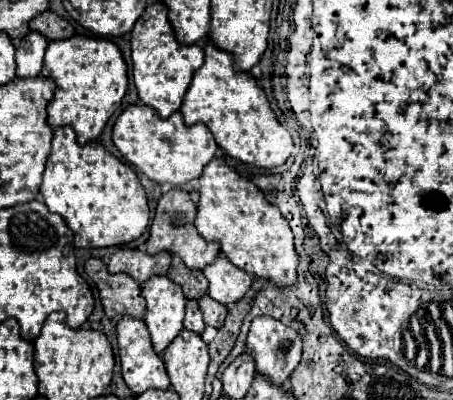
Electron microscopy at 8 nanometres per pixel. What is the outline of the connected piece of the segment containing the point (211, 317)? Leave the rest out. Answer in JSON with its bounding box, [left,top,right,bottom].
[199,295,227,329]

